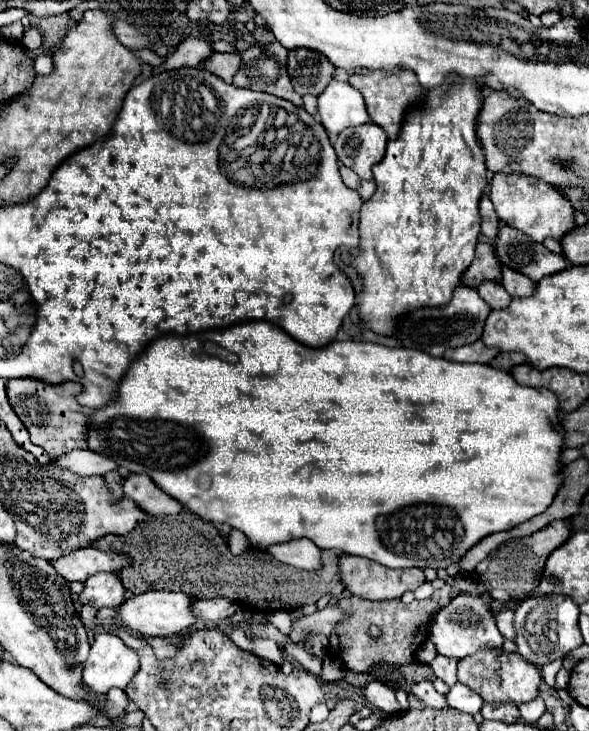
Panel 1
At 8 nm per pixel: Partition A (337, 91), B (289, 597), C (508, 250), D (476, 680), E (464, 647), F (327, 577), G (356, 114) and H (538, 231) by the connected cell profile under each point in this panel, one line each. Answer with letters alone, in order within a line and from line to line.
A G
B F
C
D
E
H

